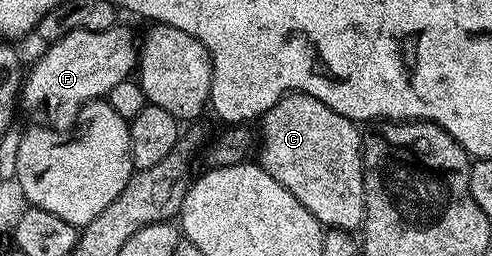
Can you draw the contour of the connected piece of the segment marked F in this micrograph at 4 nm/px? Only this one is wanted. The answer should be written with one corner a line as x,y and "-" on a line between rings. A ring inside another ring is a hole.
115,24
104,32
72,32
60,40
49,43
46,51
38,58
34,67
29,67
20,91
20,106
35,122
38,128
45,128
55,132
69,131
78,121
78,113
90,102
105,99
116,88
116,84
127,81
135,73
138,64
136,49
136,34
122,24

